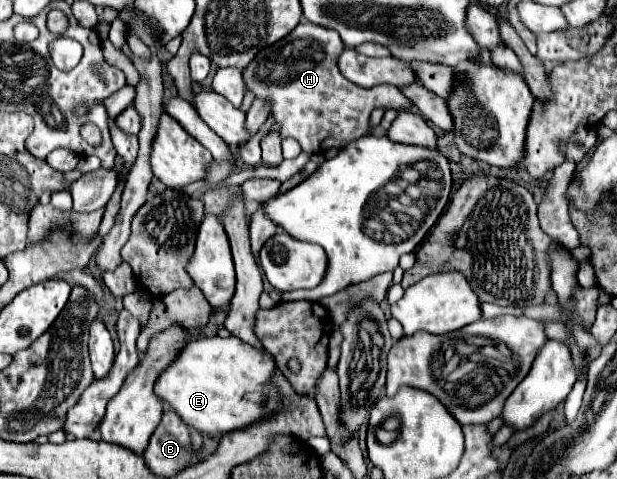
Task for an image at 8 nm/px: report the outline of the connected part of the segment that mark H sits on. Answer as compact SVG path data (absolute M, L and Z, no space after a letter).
M300 23L288 37L262 49L242 71L246 91L270 103L270 117L280 125L280 137L292 137L308 155L340 149L370 133L370 113L376 107L410 109L412 103L394 85L362 89L338 71L338 55L344 51L340 35L312 23Z

